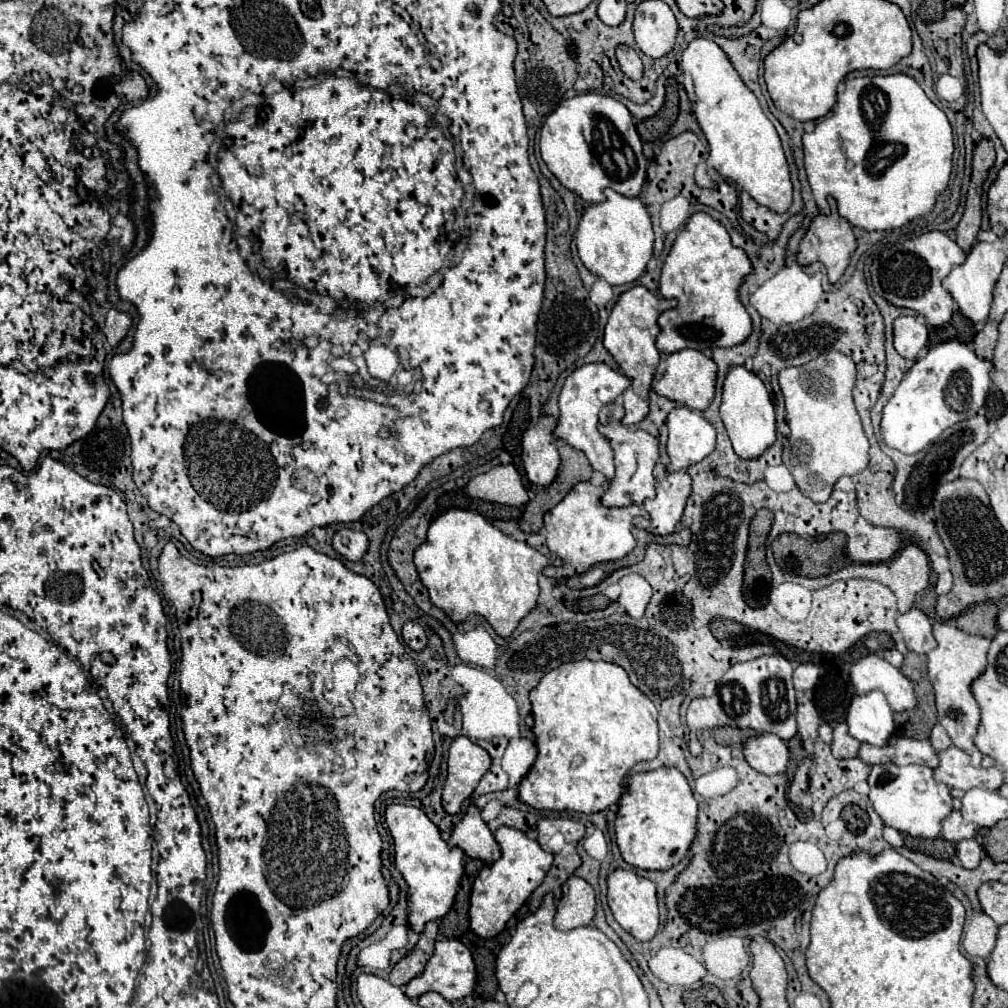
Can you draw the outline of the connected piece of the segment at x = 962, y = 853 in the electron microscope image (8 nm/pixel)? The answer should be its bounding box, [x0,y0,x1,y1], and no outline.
[956,839,982,869]

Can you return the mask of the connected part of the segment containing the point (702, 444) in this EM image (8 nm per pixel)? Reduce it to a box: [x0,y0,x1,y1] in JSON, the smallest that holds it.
[668,406,716,471]

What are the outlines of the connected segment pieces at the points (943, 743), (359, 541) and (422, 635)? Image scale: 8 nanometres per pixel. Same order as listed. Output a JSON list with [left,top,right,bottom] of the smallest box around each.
[[930,725,952,753],[332,529,368,561],[402,621,428,651]]

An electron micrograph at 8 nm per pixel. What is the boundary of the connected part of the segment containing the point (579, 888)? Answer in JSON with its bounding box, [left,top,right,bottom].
[554,877,596,931]

